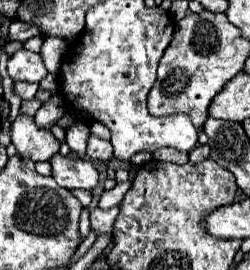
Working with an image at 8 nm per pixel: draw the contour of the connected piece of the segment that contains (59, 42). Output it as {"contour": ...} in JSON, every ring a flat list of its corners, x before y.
{"contour":[[56,37,44,39,44,45,42,45,42,49,40,49,40,55,42,55,42,59,44,59,46,69,48,69,50,73,54,73,54,75,60,73,60,65,62,65,66,53,68,53,66,41,64,41,64,39,56,39]]}

